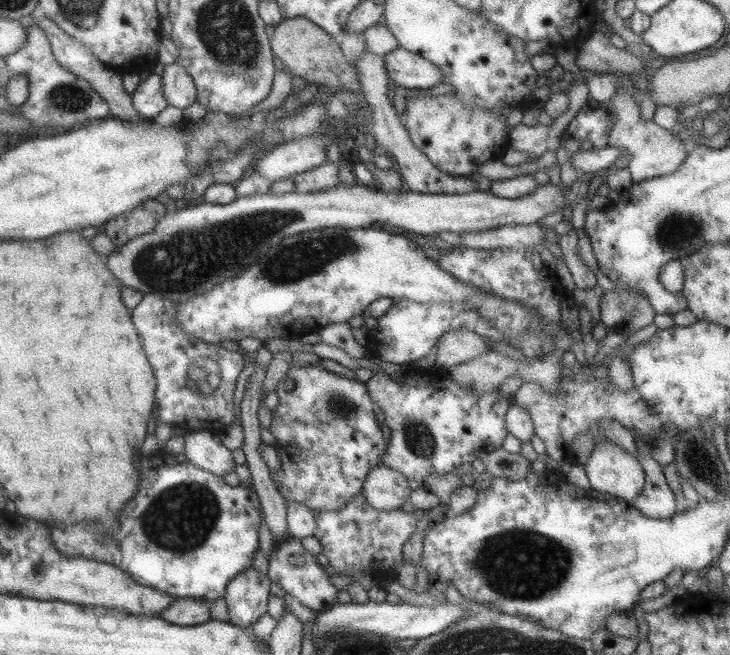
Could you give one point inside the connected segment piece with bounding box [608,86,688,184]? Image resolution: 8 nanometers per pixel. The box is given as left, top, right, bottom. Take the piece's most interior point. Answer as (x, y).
(654, 151)

